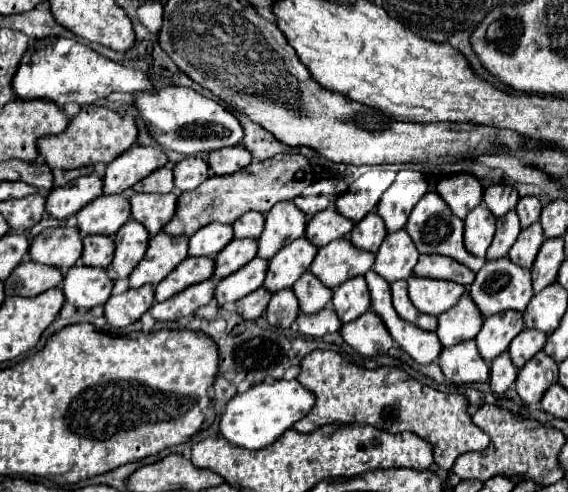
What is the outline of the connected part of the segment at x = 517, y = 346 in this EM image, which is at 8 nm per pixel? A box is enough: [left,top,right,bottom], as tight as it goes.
[510,329,546,369]

